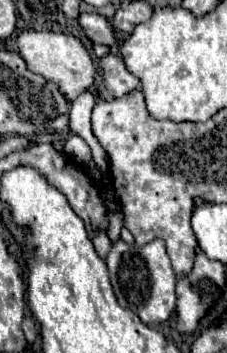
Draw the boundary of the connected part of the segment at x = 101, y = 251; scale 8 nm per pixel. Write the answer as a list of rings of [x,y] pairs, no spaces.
[[[98,231],[98,233],[94,235],[92,243],[94,243],[94,249],[96,249],[96,253],[98,253],[102,259],[106,259],[106,255],[108,255],[108,249],[112,247],[112,241],[106,237],[106,233],[104,233],[104,231]]]

